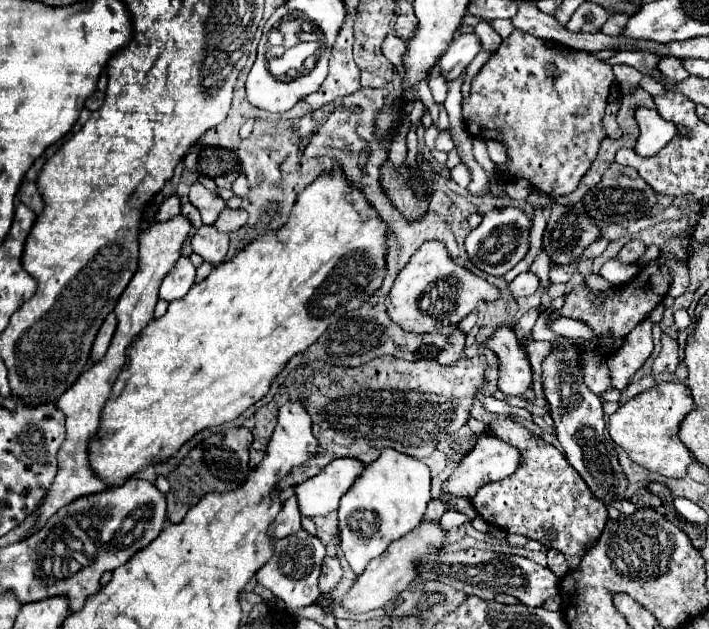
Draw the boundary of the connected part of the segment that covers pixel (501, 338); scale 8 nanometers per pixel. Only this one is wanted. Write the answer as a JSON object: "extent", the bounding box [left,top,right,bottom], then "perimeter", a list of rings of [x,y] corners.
{"extent":[487,325,533,397],"perimeter":[[[503,325],[487,341],[487,347],[499,355],[499,389],[507,397],[523,397],[533,387],[533,371],[527,351],[521,347],[513,329]]]}

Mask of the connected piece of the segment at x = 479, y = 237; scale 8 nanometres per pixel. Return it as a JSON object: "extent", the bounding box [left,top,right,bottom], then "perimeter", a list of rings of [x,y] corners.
{"extent":[465,207,531,275],"perimeter":[[[503,207],[491,209],[483,215],[483,221],[477,229],[473,229],[465,239],[465,249],[471,261],[489,275],[505,275],[511,271],[529,251],[529,229],[531,219],[519,207]]]}

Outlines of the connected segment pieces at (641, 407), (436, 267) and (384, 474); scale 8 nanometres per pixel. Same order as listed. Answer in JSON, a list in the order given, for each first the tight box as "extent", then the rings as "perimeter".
[{"extent":[609,381,693,477],"perimeter":[[[667,381],[659,383],[631,401],[627,401],[623,407],[619,407],[611,417],[609,417],[609,435],[611,439],[621,445],[627,455],[643,465],[649,471],[655,471],[665,477],[685,477],[687,467],[693,461],[691,451],[679,441],[677,431],[683,421],[683,417],[693,409],[693,397],[687,389],[687,385],[679,381]]]},{"extent":[385,241,501,333],"perimeter":[[[427,241],[409,259],[395,279],[385,305],[389,317],[401,325],[405,331],[429,333],[437,329],[453,331],[461,319],[479,307],[479,303],[501,299],[499,287],[491,285],[487,279],[471,273],[463,265],[457,265],[449,255],[443,241]]]},{"extent":[339,449,431,575],"perimeter":[[[383,449],[379,459],[369,463],[355,485],[345,493],[339,505],[341,549],[351,569],[361,575],[367,563],[381,555],[387,545],[413,531],[425,515],[431,501],[431,473],[429,467],[409,455],[393,449]]]}]

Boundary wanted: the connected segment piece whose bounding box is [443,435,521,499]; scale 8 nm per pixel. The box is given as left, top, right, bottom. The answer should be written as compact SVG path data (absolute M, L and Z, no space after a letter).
M481 435L477 439L475 447L461 459L459 467L453 471L453 475L443 485L443 497L455 495L455 497L471 499L481 485L491 483L491 481L501 481L501 479L513 475L513 471L517 471L519 465L521 465L521 453L517 451L517 447L505 443L503 439L497 439L493 435Z

